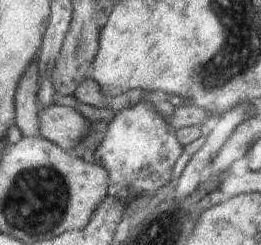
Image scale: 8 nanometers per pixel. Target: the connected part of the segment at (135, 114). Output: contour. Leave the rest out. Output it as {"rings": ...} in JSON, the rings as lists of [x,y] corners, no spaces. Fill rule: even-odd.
{"rings":[[[142,101],[119,110],[108,119],[105,127],[105,136],[94,151],[94,162],[108,171],[108,196],[132,202],[140,193],[152,197],[158,188],[168,184],[184,146],[177,139],[175,128],[170,128],[152,102]]]}

